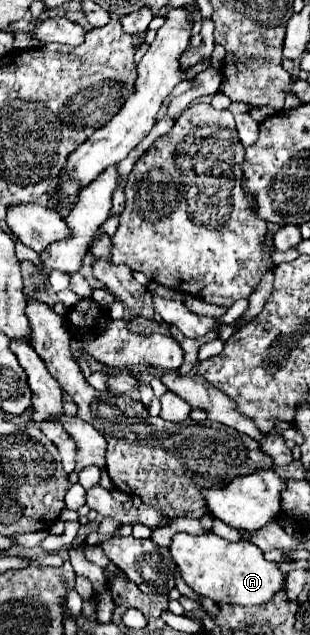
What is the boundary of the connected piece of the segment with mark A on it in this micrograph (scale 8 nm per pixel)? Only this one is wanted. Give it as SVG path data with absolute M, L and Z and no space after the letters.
M215 533L209 535L173 535L171 543L173 561L179 565L179 573L185 583L201 597L207 597L215 603L237 603L237 605L263 605L275 597L277 591L285 585L283 571L265 561L259 547L251 543L229 543Z

